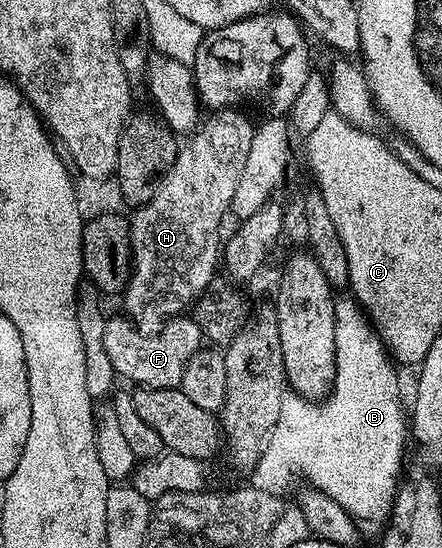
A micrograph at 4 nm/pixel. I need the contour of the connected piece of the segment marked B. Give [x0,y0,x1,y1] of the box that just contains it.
[250,296,406,520]

